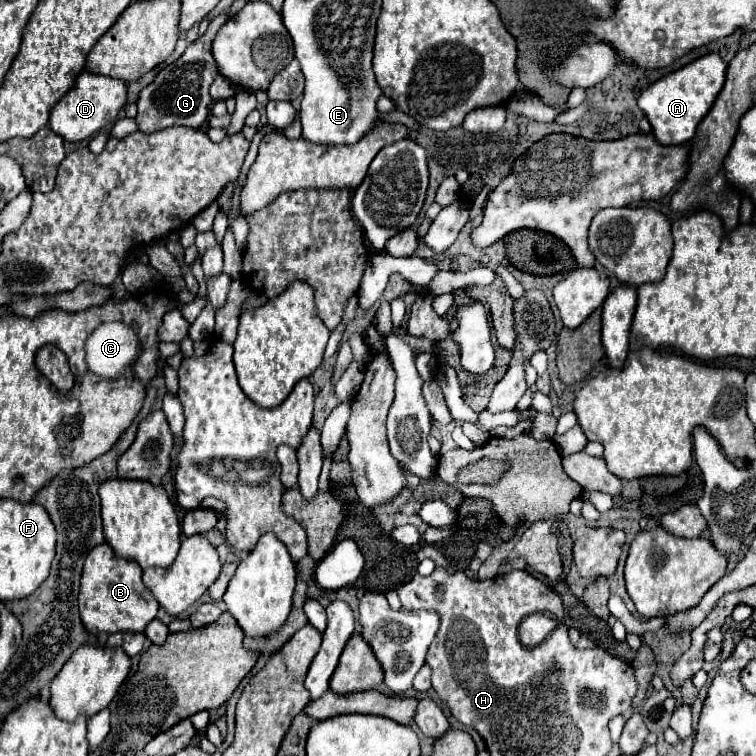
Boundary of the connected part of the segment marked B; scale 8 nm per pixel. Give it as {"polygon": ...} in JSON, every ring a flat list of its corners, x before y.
{"polygon":[[105,542,93,548,85,560,79,592,79,612,85,628,91,634,99,632,143,632,157,616,159,604,147,586,141,582,141,566,135,560,117,558,113,548]]}

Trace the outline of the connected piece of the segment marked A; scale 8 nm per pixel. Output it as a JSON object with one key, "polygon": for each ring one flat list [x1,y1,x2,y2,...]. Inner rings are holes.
{"polygon":[[711,52,687,64,685,68,667,74,665,78,657,80,655,84,651,84,647,90,641,92,639,108,649,118,653,134,659,144,663,146,683,144,695,136,697,124,711,110,717,94,723,88,725,70,727,70,727,64,721,60,721,56,717,52]]}

